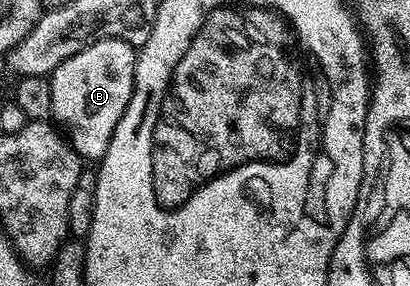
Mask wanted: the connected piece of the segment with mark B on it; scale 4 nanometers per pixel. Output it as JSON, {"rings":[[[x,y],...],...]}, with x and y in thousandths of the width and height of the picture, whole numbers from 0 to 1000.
{"rings":[[[239,140],[227,161],[190,182],[178,203],[149,217],[120,276],[129,301],[129,385],[124,402],[132,430],[159,465],[161,486],[188,542],[205,563],[249,563],[266,524],[266,497],[295,427],[300,392],[315,371],[320,332],[329,311],[332,171],[302,140]]]}

